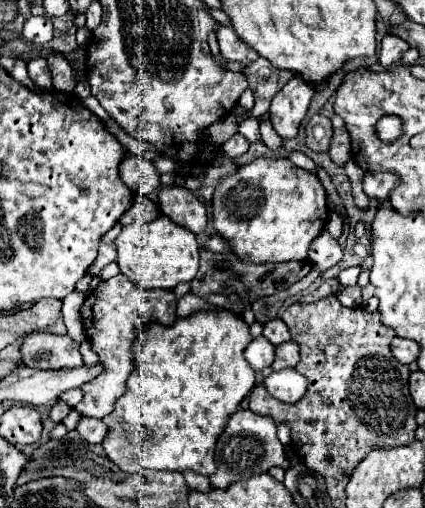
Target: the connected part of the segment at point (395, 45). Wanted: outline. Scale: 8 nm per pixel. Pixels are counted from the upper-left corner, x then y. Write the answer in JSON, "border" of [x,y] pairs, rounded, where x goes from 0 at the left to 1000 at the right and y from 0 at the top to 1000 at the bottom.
{"border":[[[906,67],[896,79],[896,98],[892,98],[892,126],[896,130],[920,130],[944,118],[944,110],[958,102],[962,87],[948,75],[934,75],[925,67]]]}

